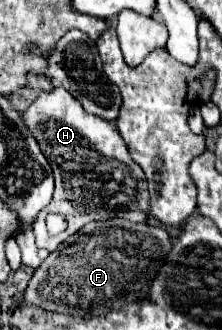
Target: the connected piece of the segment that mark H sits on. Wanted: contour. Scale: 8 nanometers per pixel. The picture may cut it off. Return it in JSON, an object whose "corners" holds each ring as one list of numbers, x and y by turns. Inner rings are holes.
{"corners":[[52,88,48,92,40,90,38,98,20,116,40,144,40,150,48,158,56,178,52,202,38,214,32,224,38,248,52,252,72,232,80,230,90,220,120,216,130,222,146,222,146,216,150,212,146,178,142,174,142,168,130,158,126,144,114,130,112,122,106,122,82,110,80,102,74,100,72,94,64,88],[46,214,62,214,68,222,66,230,50,236,44,224]]}

